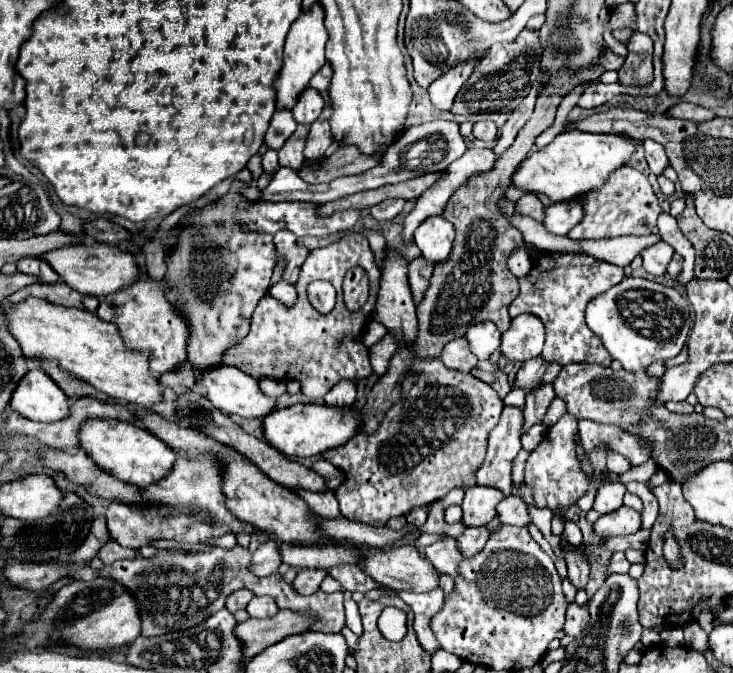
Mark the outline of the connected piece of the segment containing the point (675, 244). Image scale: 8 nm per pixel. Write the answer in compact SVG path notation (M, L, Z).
M661 213L657 219L657 229L663 241L667 241L677 253L681 253L681 257L685 259L683 263L683 273L679 275L681 285L687 285L687 281L693 279L693 261L695 261L695 251L693 245L685 239L685 235L679 231L677 227L677 219L669 213Z

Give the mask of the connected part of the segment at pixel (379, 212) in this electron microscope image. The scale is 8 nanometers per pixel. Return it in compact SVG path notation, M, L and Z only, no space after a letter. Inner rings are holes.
M387 199L375 207L371 207L371 215L377 219L393 219L403 211L403 199Z

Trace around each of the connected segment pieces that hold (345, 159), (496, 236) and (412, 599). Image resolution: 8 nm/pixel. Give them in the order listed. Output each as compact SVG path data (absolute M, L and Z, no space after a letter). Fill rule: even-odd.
M345 145L345 147L337 149L323 163L319 163L315 167L305 167L303 171L299 171L299 175L307 183L329 183L335 177L357 175L357 173L363 173L363 171L375 167L383 157L385 147L387 145L381 145L373 155L365 155L359 151L357 145Z
M563 71L557 77L553 77L545 87L545 91L537 97L533 117L523 125L515 143L503 153L501 159L497 159L495 169L491 173L475 173L475 177L471 177L471 181L467 181L463 189L457 189L451 195L451 201L447 201L443 209L443 217L449 219L457 229L453 251L447 257L447 261L435 265L429 287L423 295L423 301L417 305L417 323L419 323L417 339L398 345L385 375L381 375L373 385L367 397L367 403L361 409L361 433L375 433L375 429L379 429L383 417L387 415L387 409L391 409L391 405L399 401L399 385L403 383L403 377L407 377L407 369L411 369L411 361L423 359L423 357L439 357L447 341L463 337L471 325L479 323L479 311L481 311L481 321L493 319L493 323L501 333L507 331L507 325L509 325L507 307L519 295L519 279L509 271L507 259L517 247L523 245L523 235L501 213L499 203L507 199L507 189L509 189L507 181L511 181L511 173L515 173L515 169L519 167L519 161L523 161L531 153L535 137L553 125L555 109L561 103L561 95L565 95L583 79L587 79L585 75L595 75L595 73L583 71L581 75L571 75Z
M437 587L427 593L411 593L411 591L403 591L399 593L399 597L413 609L415 621L413 621L413 629L417 631L419 643L423 645L425 651L435 653L439 649L439 643L435 639L435 635L429 629L429 619L441 609L444 601L444 592L441 587Z

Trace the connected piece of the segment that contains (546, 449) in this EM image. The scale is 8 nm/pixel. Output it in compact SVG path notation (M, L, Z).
M565 413L553 427L549 427L545 439L539 443L535 451L531 451L527 465L525 465L525 485L533 491L535 507L547 507L553 515L565 521L565 509L571 507L581 495L589 491L589 485L603 485L607 481L607 455L609 449L595 449L595 453L585 453L593 467L593 475L587 475L581 469L581 461L577 457L577 419Z

